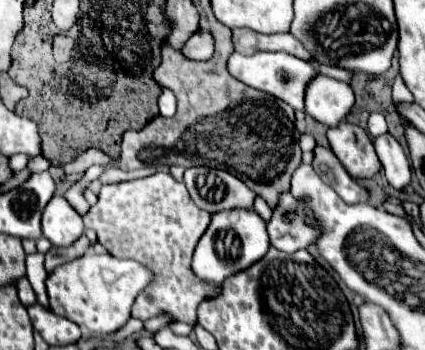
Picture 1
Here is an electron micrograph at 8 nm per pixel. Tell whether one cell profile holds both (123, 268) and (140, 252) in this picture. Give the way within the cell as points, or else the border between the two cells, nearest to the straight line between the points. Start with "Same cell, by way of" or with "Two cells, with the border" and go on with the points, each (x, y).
Two cells, with the border (107, 252), (118, 259), (134, 260), (152, 273), (152, 282), (135, 300), (131, 310), (131, 318)

